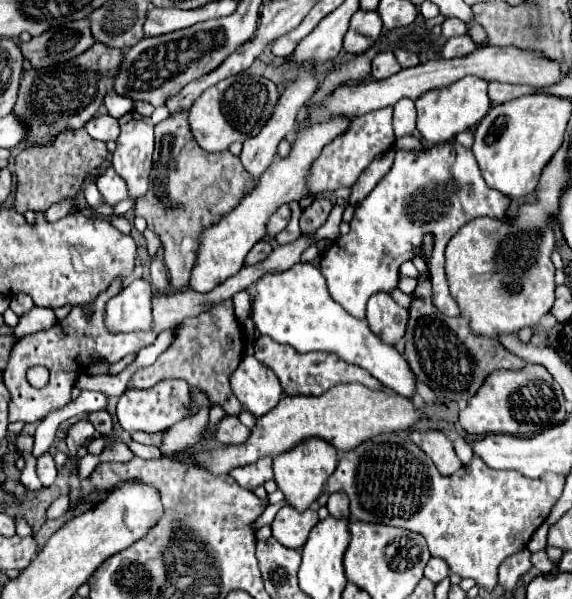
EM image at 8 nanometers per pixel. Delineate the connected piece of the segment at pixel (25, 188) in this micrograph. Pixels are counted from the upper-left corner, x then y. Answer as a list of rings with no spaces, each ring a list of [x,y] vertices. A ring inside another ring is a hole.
[[[86,128],[74,132],[62,132],[54,142],[44,146],[30,146],[16,156],[16,210],[18,212],[44,212],[52,204],[74,198],[80,190],[84,178],[100,168],[106,160],[108,150],[100,140],[90,138]]]

